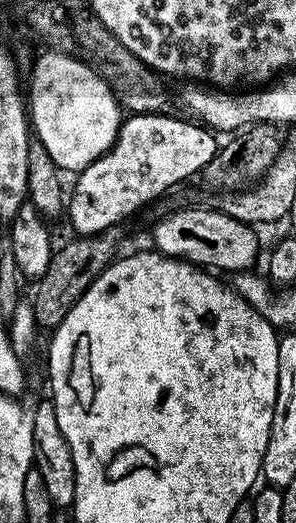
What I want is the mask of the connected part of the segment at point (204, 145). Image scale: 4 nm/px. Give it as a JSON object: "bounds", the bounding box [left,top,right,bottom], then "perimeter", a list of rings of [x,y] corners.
{"bounds":[68,114,219,237],"perimeter":[[[130,114],[118,126],[118,136],[100,159],[94,160],[88,167],[77,173],[74,193],[68,196],[68,214],[70,224],[79,237],[96,235],[114,224],[121,225],[125,216],[133,214],[137,208],[150,204],[161,192],[177,186],[189,176],[197,177],[202,169],[212,162],[219,151],[219,141],[211,129],[189,119],[177,120],[171,114]]]}

